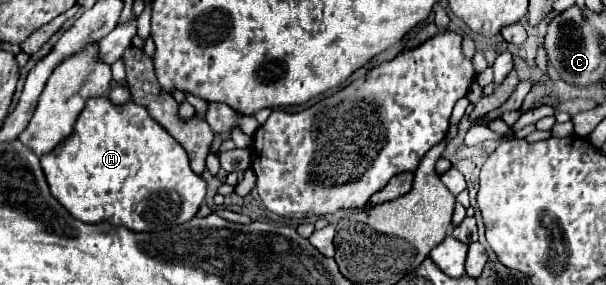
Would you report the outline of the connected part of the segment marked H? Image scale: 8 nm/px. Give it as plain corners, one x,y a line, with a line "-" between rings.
100,96
100,98
90,98
84,106
84,112
80,112
76,124
74,124
74,130
72,134
62,140
52,152
48,152
46,156
40,158
40,164
42,164
42,170
46,174
46,180
48,180
48,186
50,186
50,192
52,196
74,216
78,218
80,222
86,222
86,224
100,224
100,222
110,222
112,226
126,226
128,230
134,230
134,232
160,232
160,230
166,230
166,228
172,228
172,226
178,226
178,224
184,224
188,222
190,218
196,216
200,204
204,202
204,196
206,196
206,182
196,176
192,170
190,170
190,162
188,162
188,154
186,150
154,120
148,116
146,108
142,108
140,104
134,104
134,102
126,102
126,104
112,104
106,96

